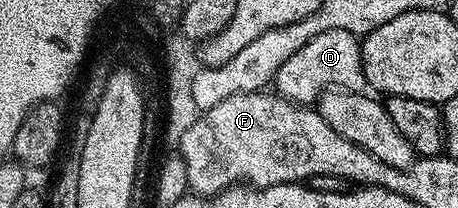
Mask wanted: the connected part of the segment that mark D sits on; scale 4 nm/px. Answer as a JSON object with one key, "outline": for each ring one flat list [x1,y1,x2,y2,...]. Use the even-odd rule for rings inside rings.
{"outline":[[332,29,317,35,283,63,275,78,276,85,275,89,279,95,304,105,314,104,327,88,362,92,366,88,366,76,363,75,360,38,342,29]]}

